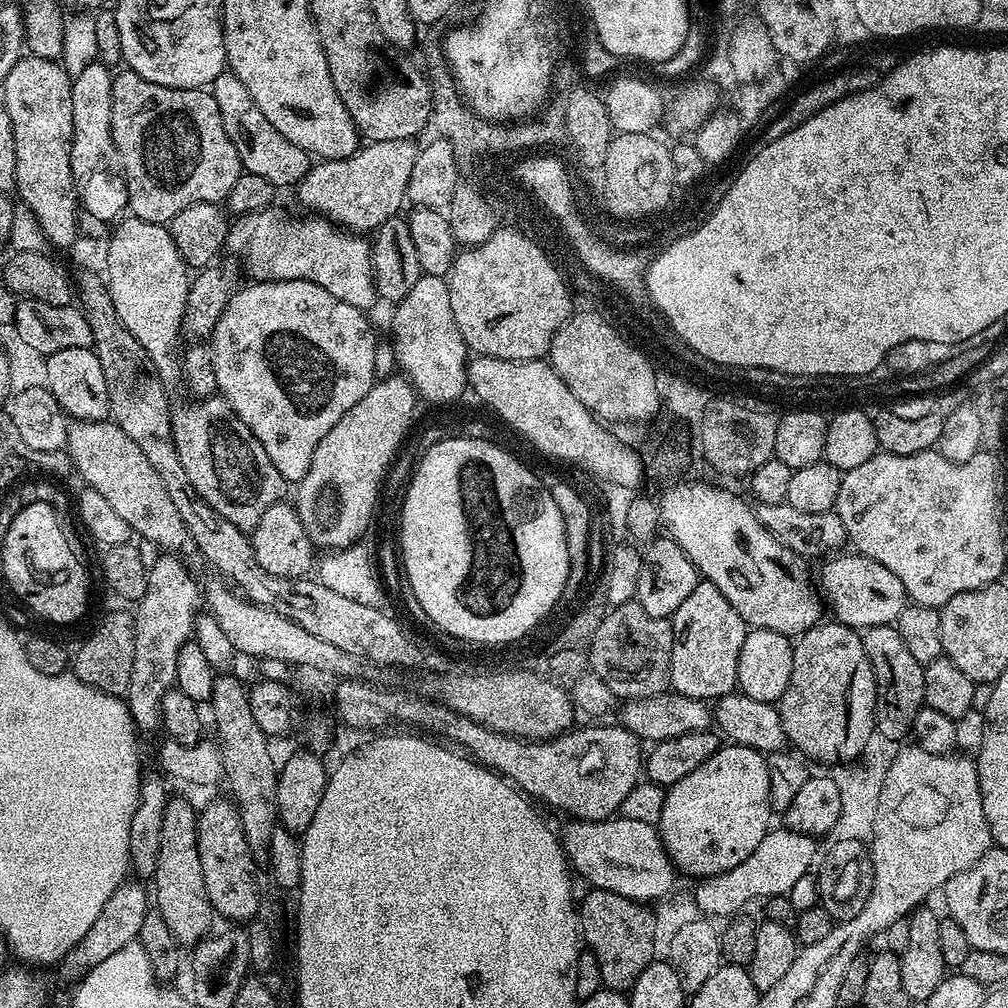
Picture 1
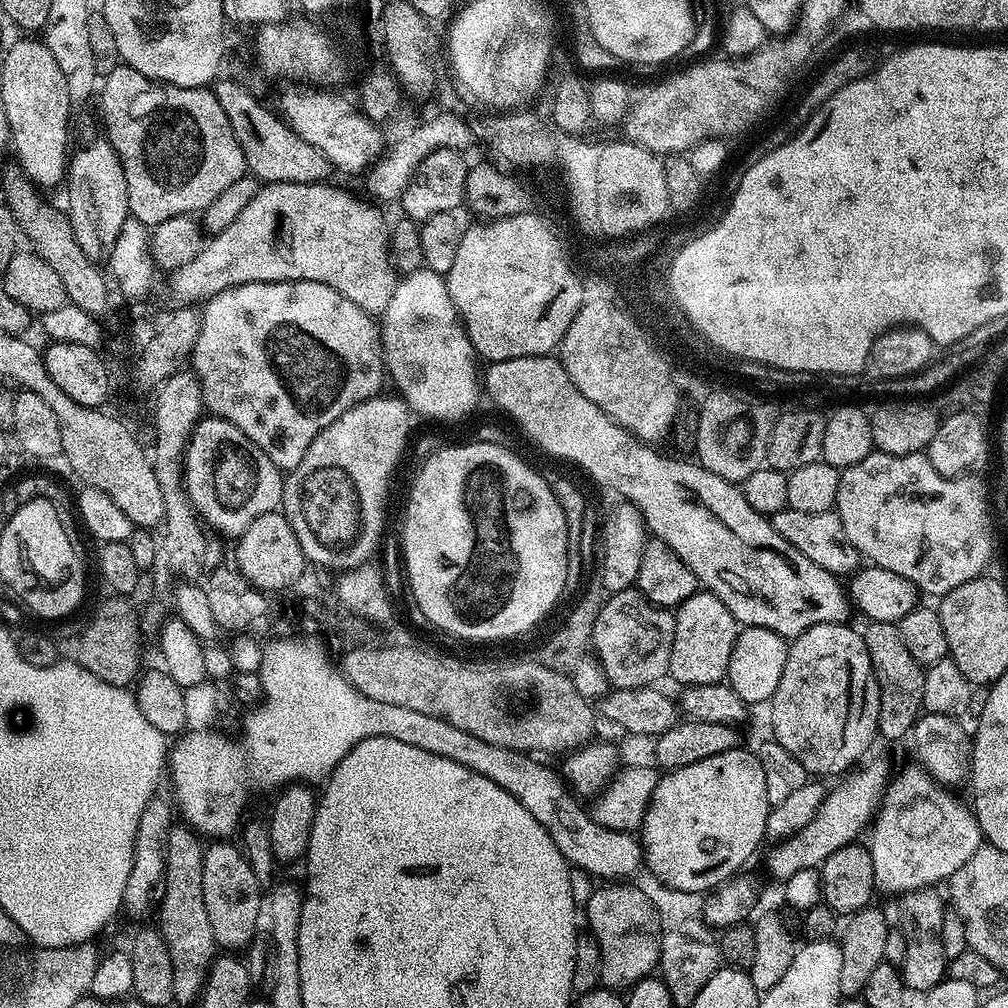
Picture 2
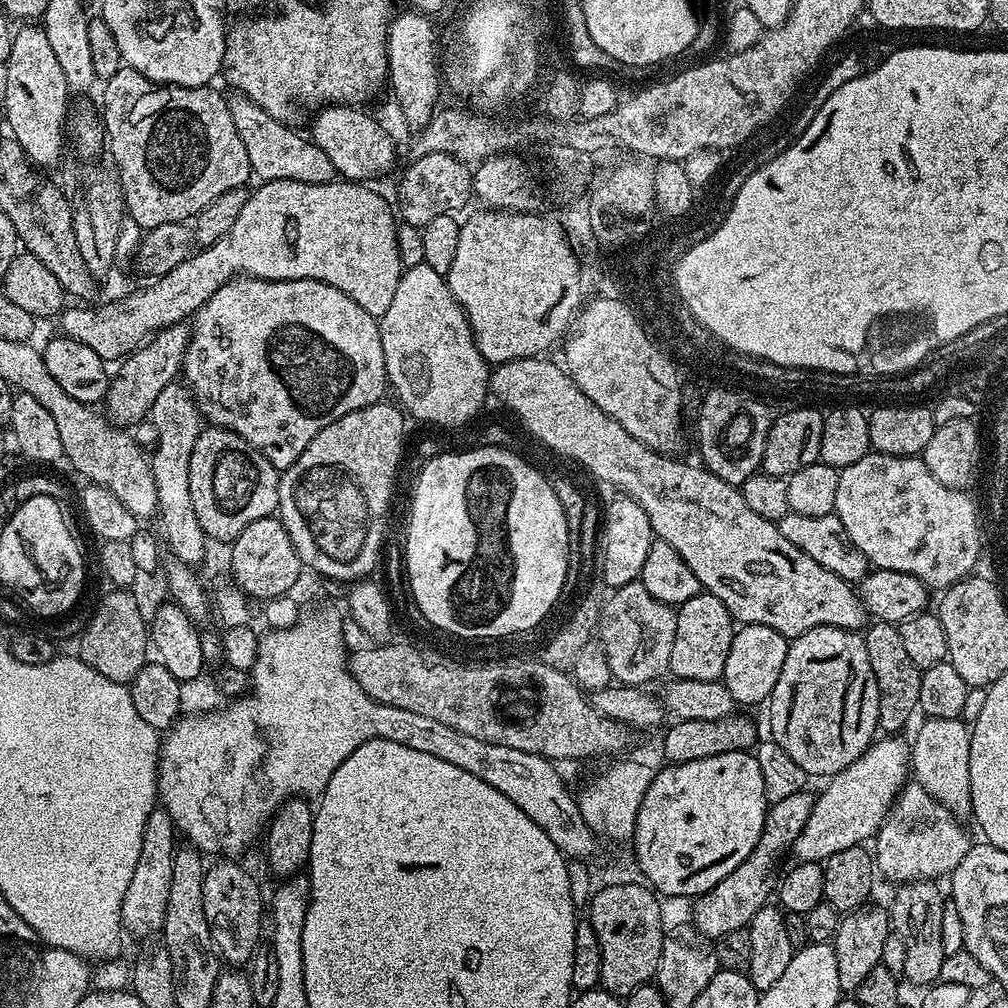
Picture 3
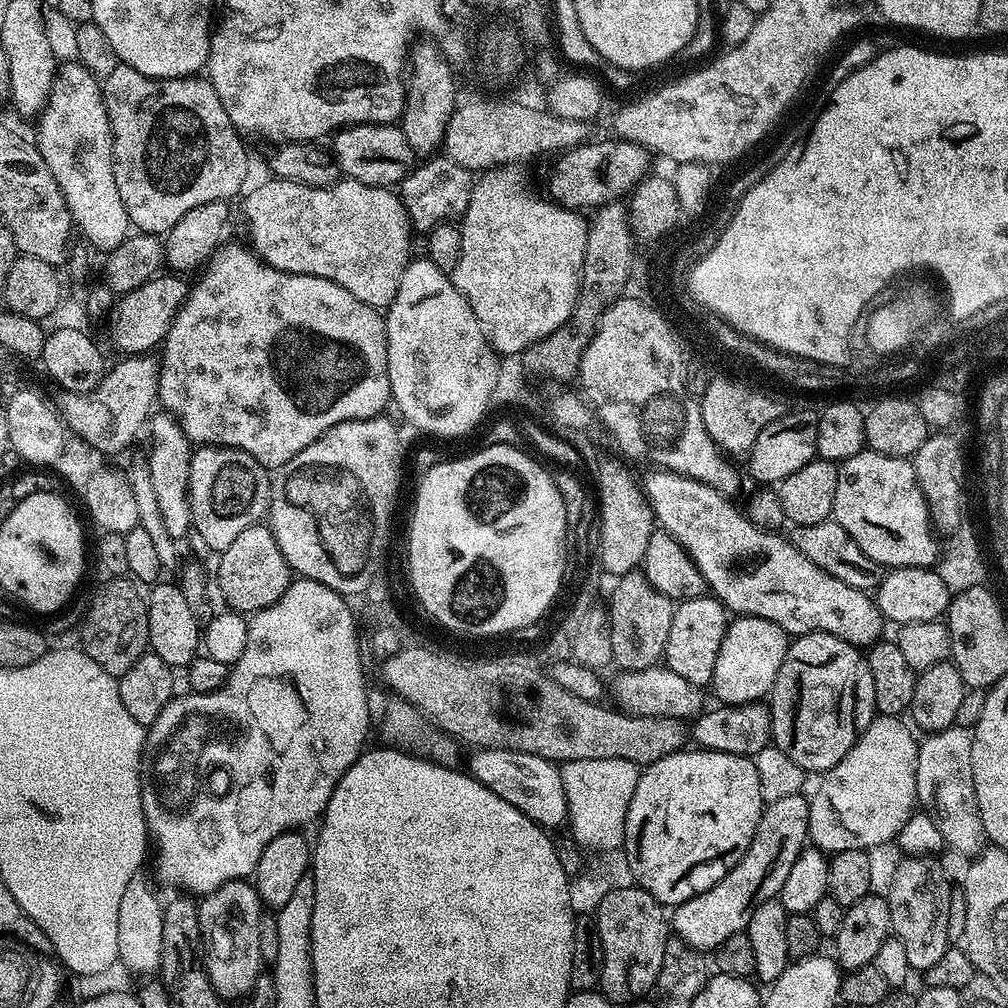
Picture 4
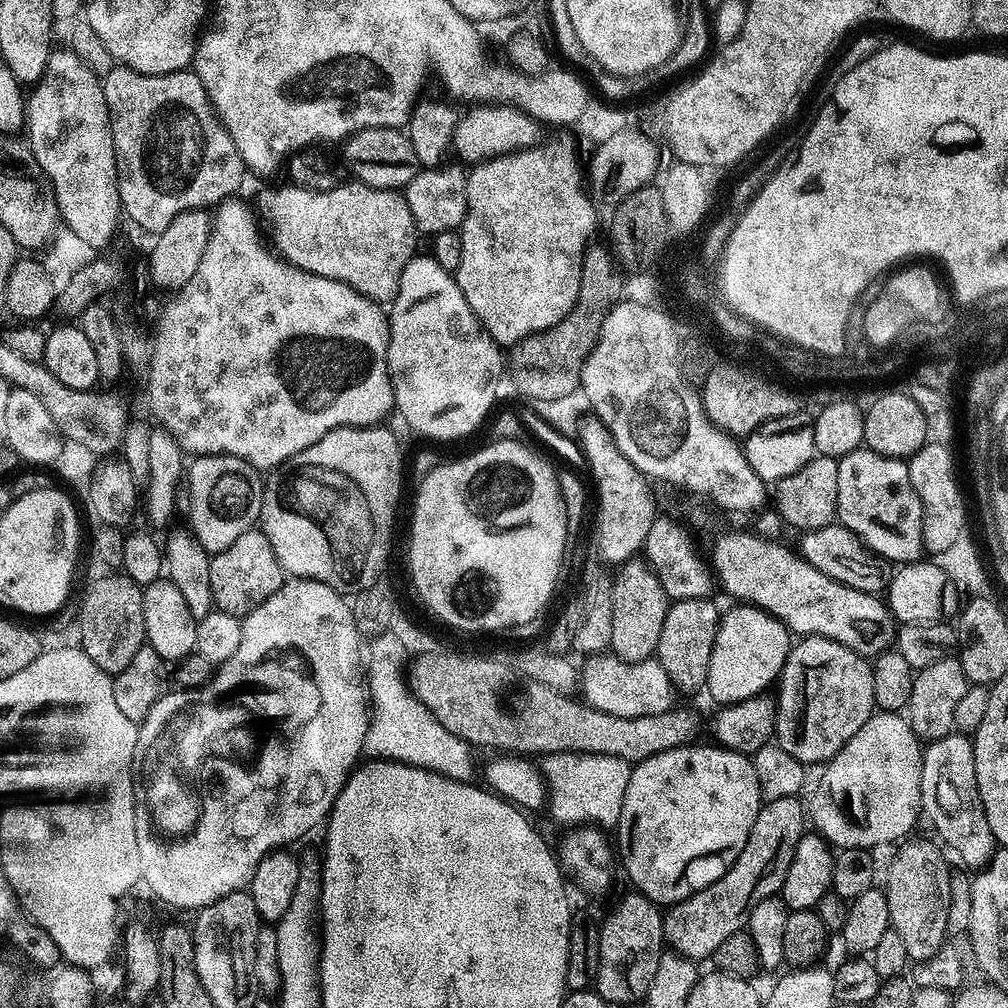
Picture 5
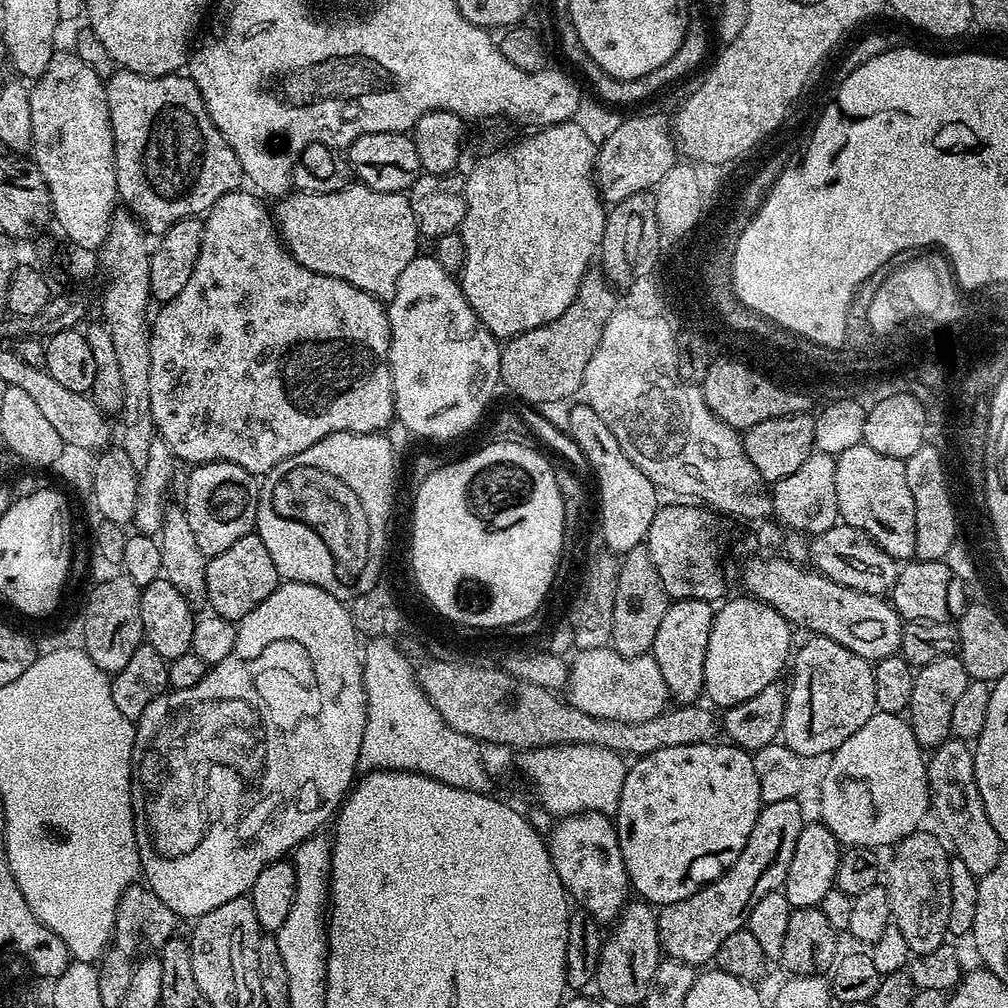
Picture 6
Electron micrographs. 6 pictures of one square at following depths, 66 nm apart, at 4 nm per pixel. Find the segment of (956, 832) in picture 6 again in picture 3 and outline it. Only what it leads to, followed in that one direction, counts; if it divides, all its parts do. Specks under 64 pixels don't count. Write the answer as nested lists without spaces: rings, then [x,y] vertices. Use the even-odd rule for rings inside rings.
[[[925,719],[910,746],[910,766],[915,781],[952,812],[971,811],[970,799],[970,736],[961,719]]]

